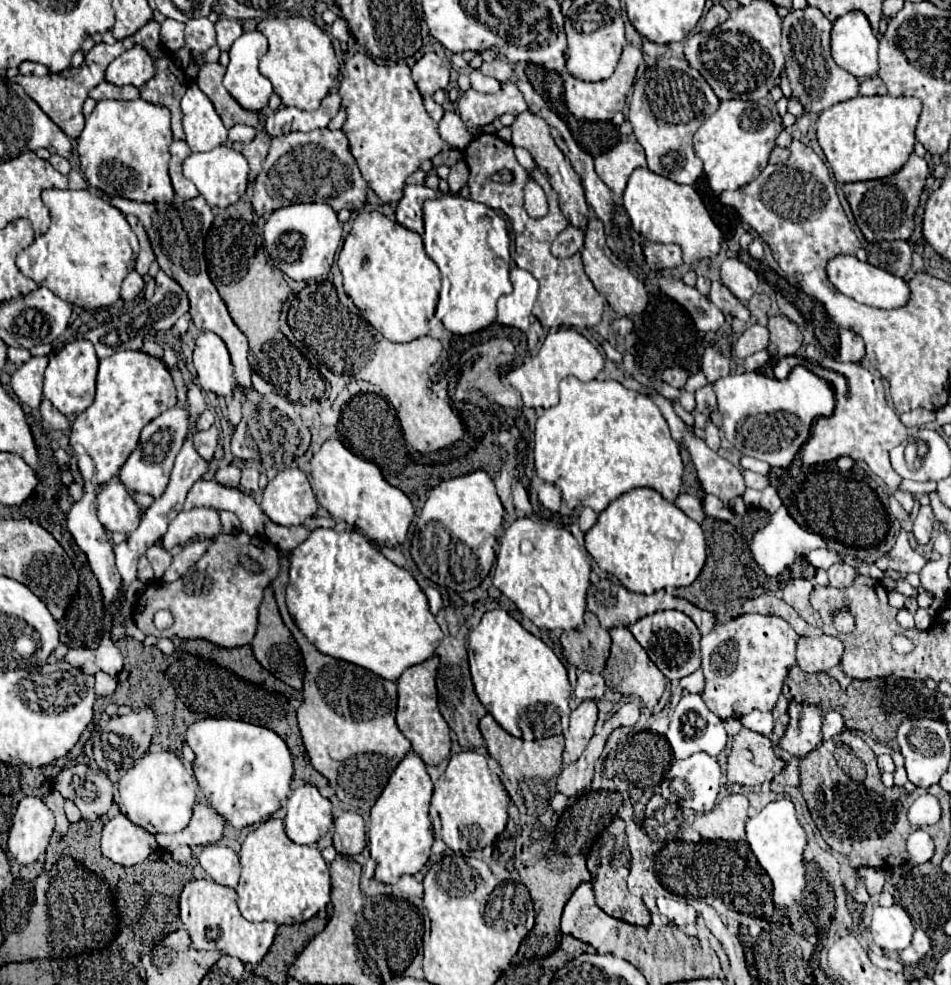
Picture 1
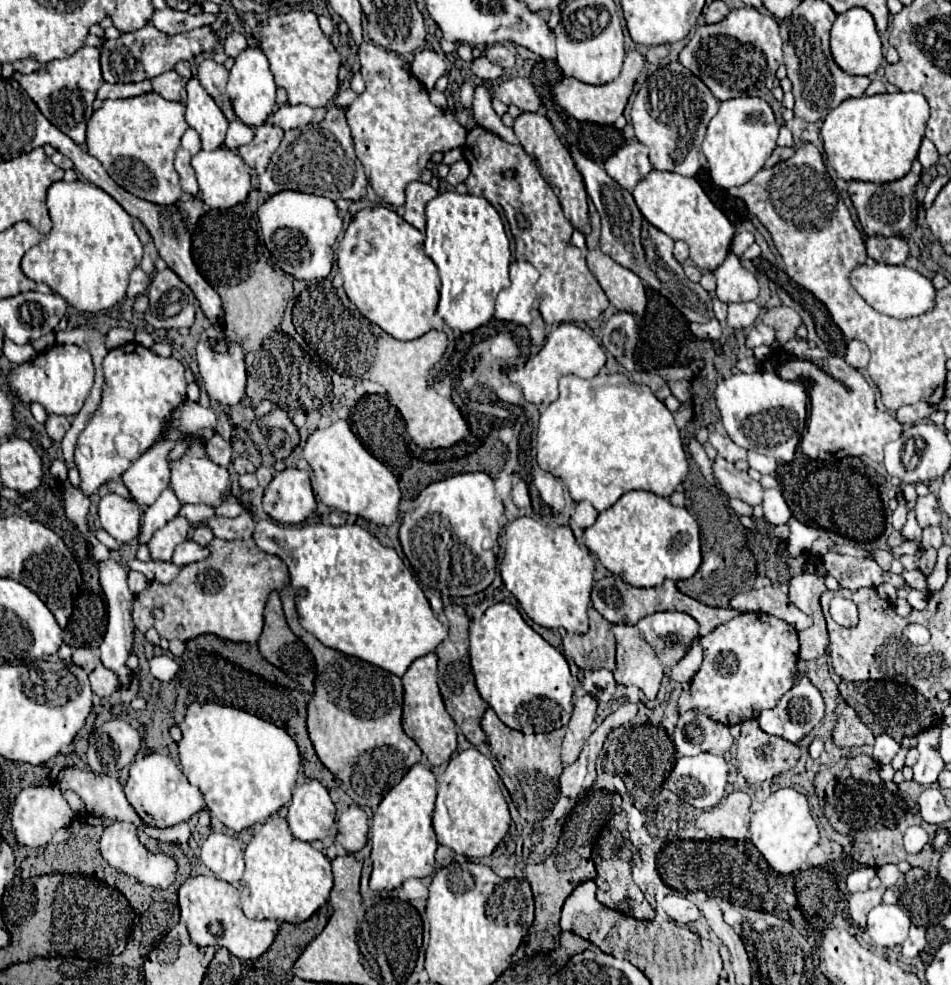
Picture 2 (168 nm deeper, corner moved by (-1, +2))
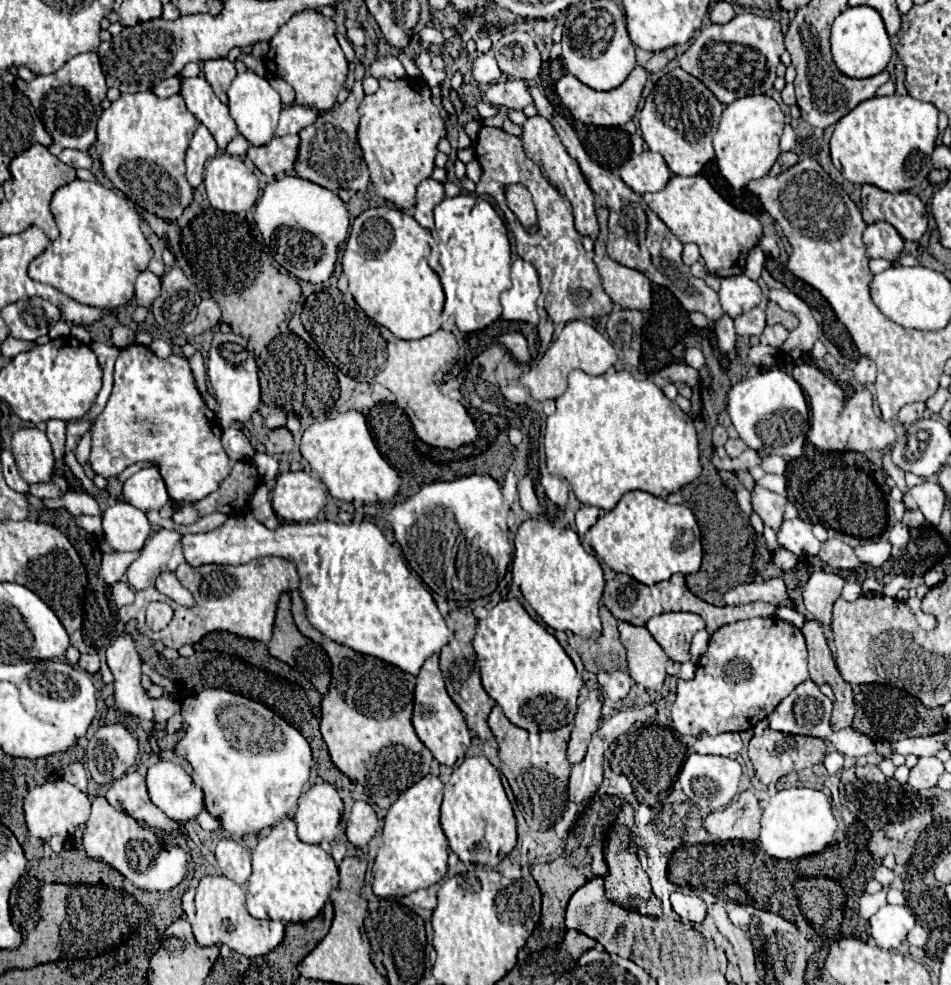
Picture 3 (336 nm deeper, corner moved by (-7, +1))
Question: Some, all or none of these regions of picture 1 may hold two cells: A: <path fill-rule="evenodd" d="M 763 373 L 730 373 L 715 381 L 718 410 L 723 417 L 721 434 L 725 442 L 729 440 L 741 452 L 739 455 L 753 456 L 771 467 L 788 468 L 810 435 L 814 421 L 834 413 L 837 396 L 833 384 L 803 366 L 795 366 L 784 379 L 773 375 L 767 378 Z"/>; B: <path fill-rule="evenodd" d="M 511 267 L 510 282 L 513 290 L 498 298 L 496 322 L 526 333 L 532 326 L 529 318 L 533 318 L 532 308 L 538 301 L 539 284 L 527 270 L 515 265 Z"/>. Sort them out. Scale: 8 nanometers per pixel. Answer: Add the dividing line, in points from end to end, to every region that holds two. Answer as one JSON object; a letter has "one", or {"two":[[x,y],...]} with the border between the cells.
{"A":"one","B":"one"}

